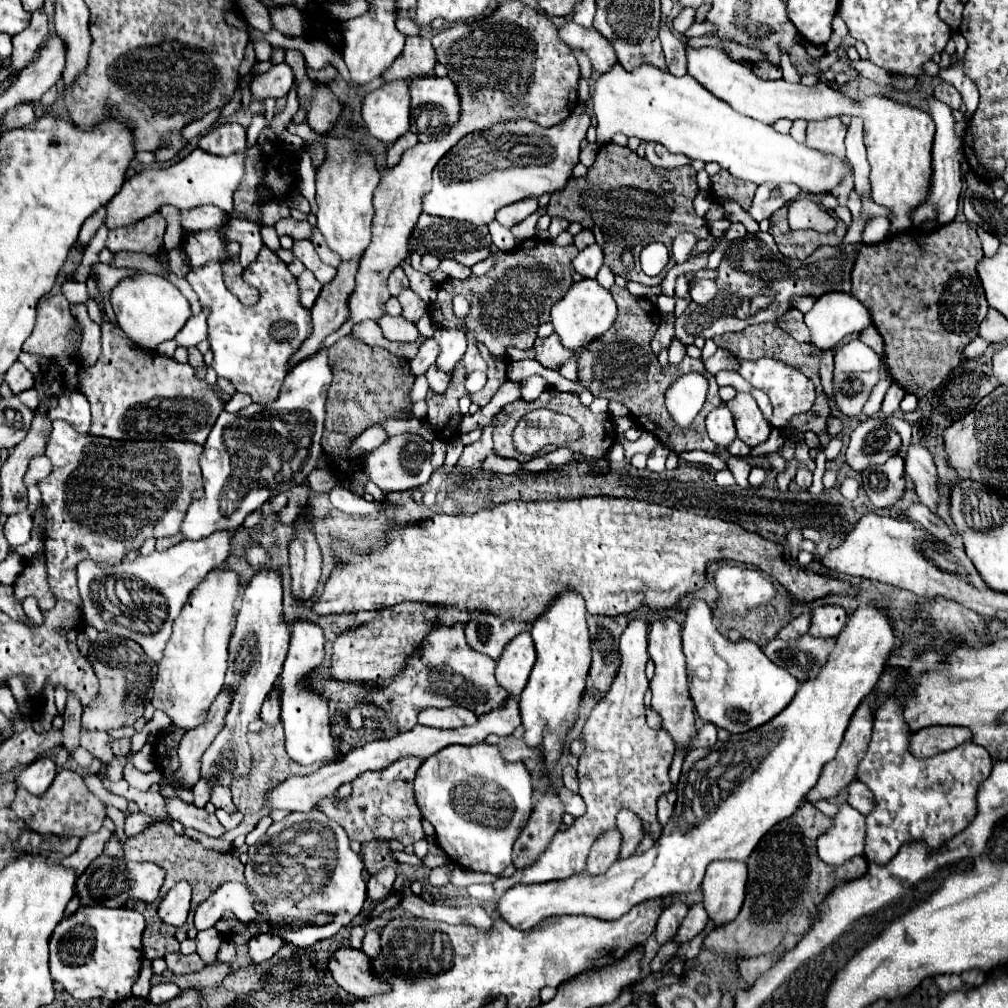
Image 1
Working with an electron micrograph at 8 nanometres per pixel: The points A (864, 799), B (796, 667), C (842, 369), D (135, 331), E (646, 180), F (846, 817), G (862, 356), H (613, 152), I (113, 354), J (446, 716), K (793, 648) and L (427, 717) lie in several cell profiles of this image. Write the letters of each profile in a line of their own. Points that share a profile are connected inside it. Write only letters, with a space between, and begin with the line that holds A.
A
B K
C G
D
E H
F
I
J L

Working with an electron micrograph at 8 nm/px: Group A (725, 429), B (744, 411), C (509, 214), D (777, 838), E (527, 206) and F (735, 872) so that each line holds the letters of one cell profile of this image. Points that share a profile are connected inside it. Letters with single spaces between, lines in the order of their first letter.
A
B
C E
D
F

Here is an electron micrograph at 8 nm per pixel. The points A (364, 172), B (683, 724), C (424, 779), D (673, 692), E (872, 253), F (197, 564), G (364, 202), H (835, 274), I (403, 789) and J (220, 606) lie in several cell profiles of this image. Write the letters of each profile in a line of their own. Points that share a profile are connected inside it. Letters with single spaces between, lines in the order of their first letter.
A G
B D
C
E
F
H
I
J

